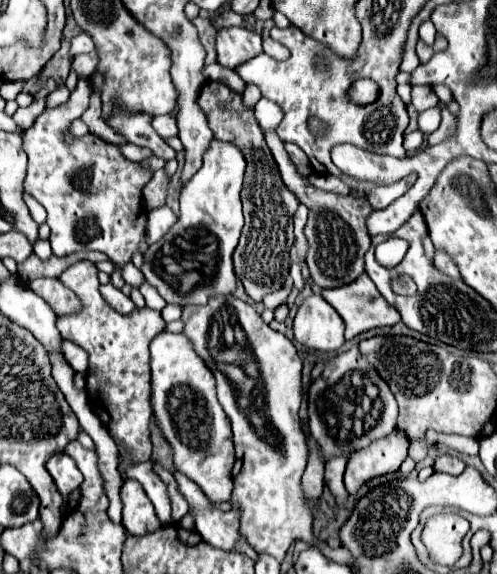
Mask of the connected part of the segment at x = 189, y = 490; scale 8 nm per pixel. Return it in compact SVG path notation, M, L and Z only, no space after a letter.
M174 472L174 478L178 484L178 492L184 496L184 500L192 510L196 530L204 538L204 542L208 542L214 548L234 552L234 544L238 540L238 526L240 526L238 508L232 508L230 512L222 512L182 472Z

